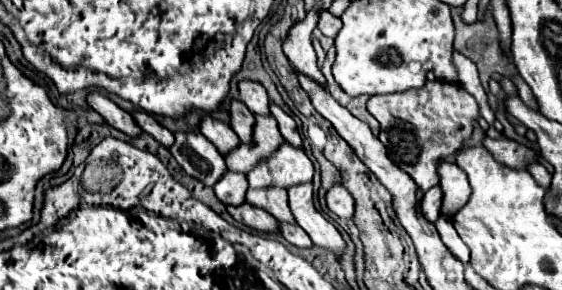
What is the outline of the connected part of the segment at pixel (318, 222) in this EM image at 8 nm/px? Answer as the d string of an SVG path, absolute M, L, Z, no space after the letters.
M300 183L298 187L288 187L288 203L296 223L310 235L314 245L334 251L338 257L344 251L344 239L338 229L316 211L312 201L312 183Z

